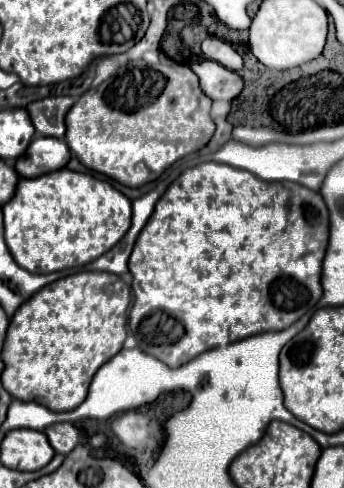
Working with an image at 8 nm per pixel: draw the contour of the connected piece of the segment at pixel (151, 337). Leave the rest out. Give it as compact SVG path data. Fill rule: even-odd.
M204 162L186 172L182 172L162 194L158 200L152 216L148 218L146 226L138 234L134 250L128 260L128 268L132 272L132 290L134 290L134 306L130 310L130 332L138 340L138 348L160 358L164 364L172 368L180 368L198 354L248 338L252 334L270 332L270 330L284 330L294 324L302 314L312 310L322 296L320 274L322 274L322 260L328 244L328 208L322 196L306 186L294 182L264 182L246 170L238 170L218 162Z

